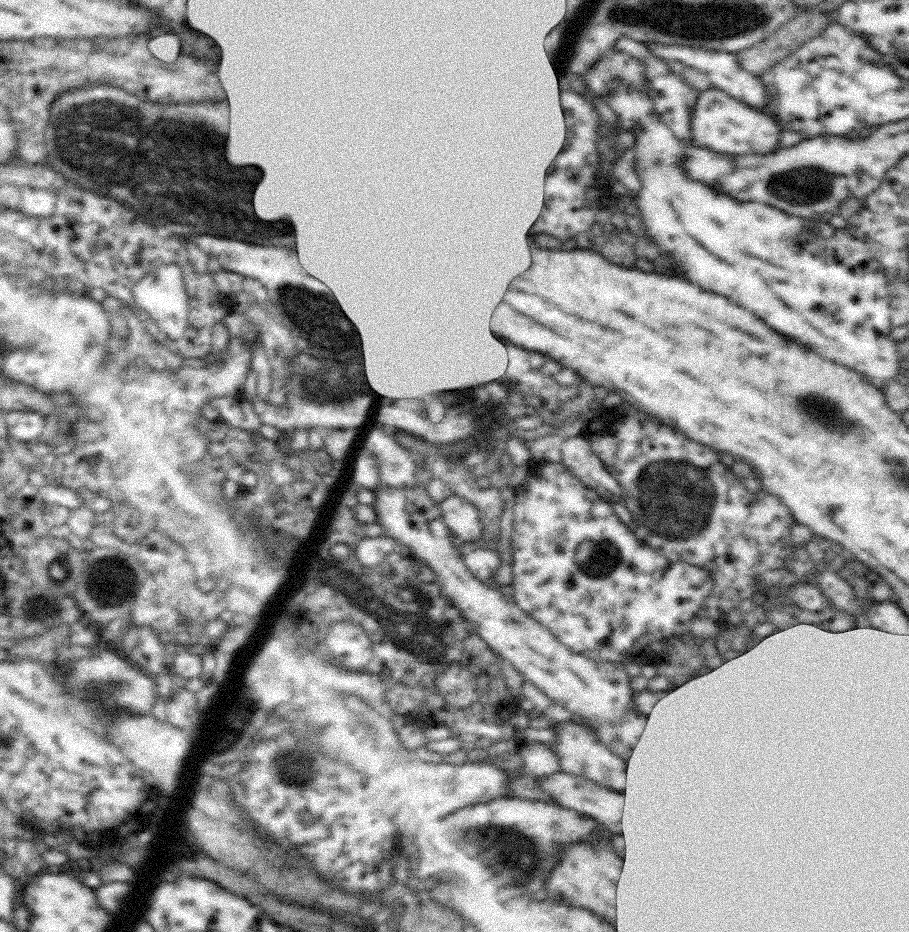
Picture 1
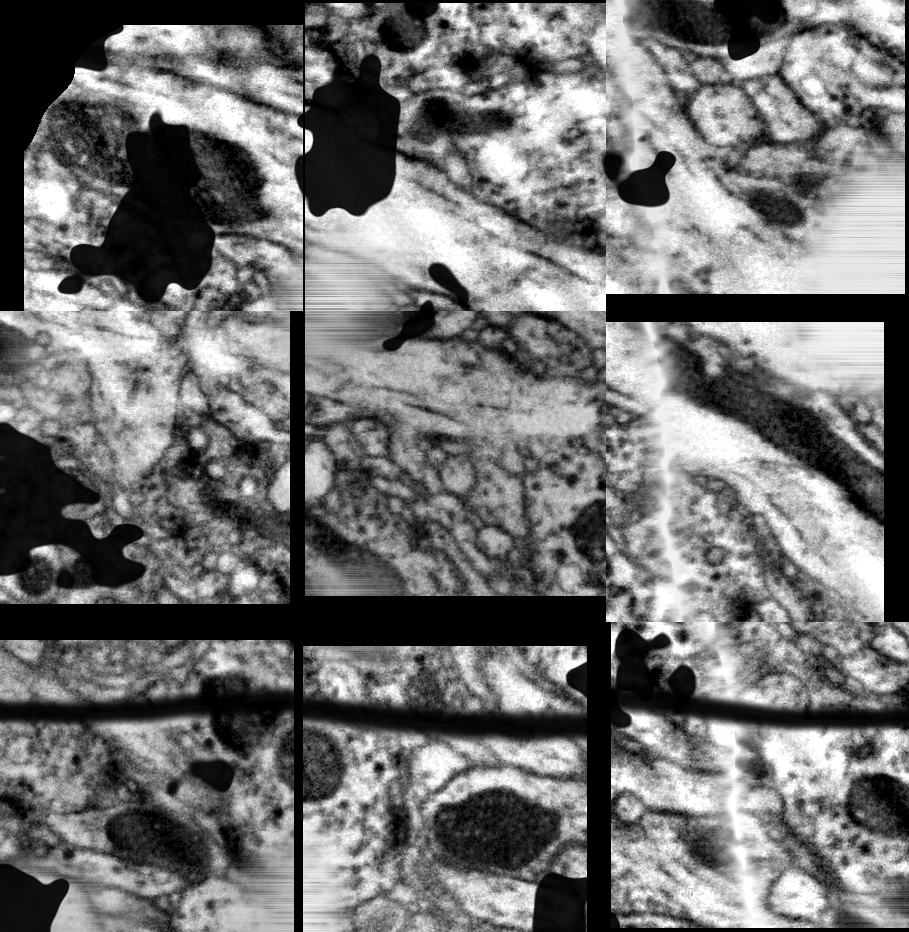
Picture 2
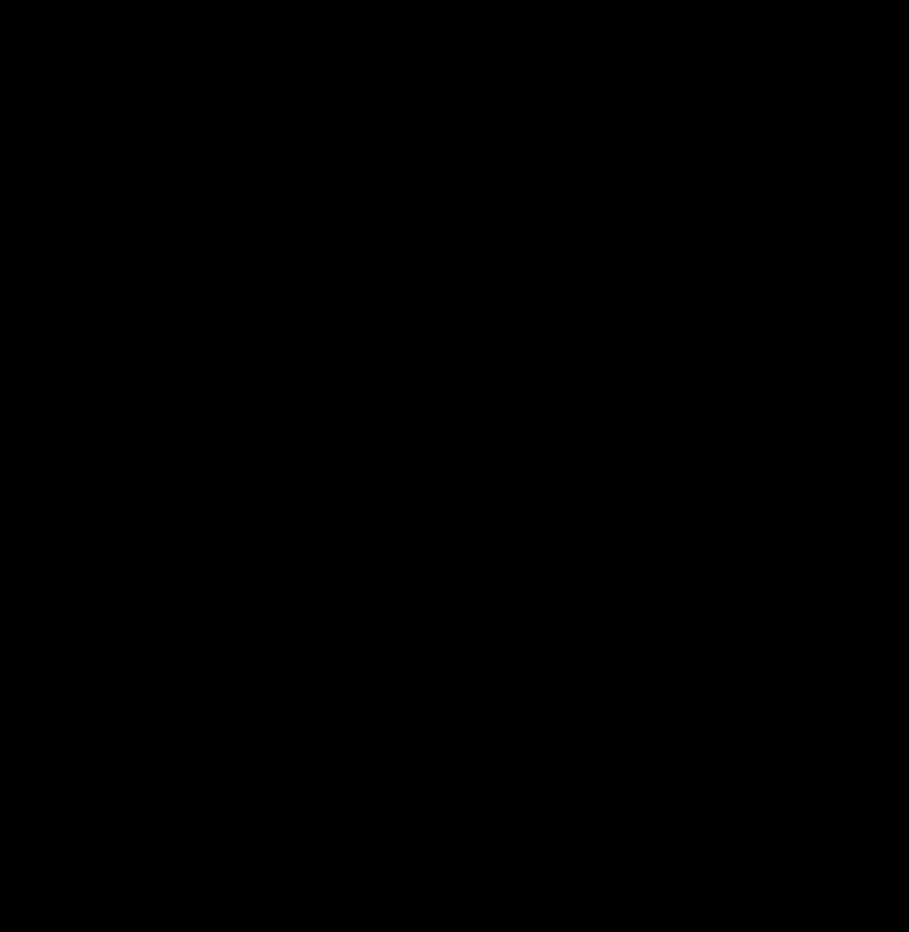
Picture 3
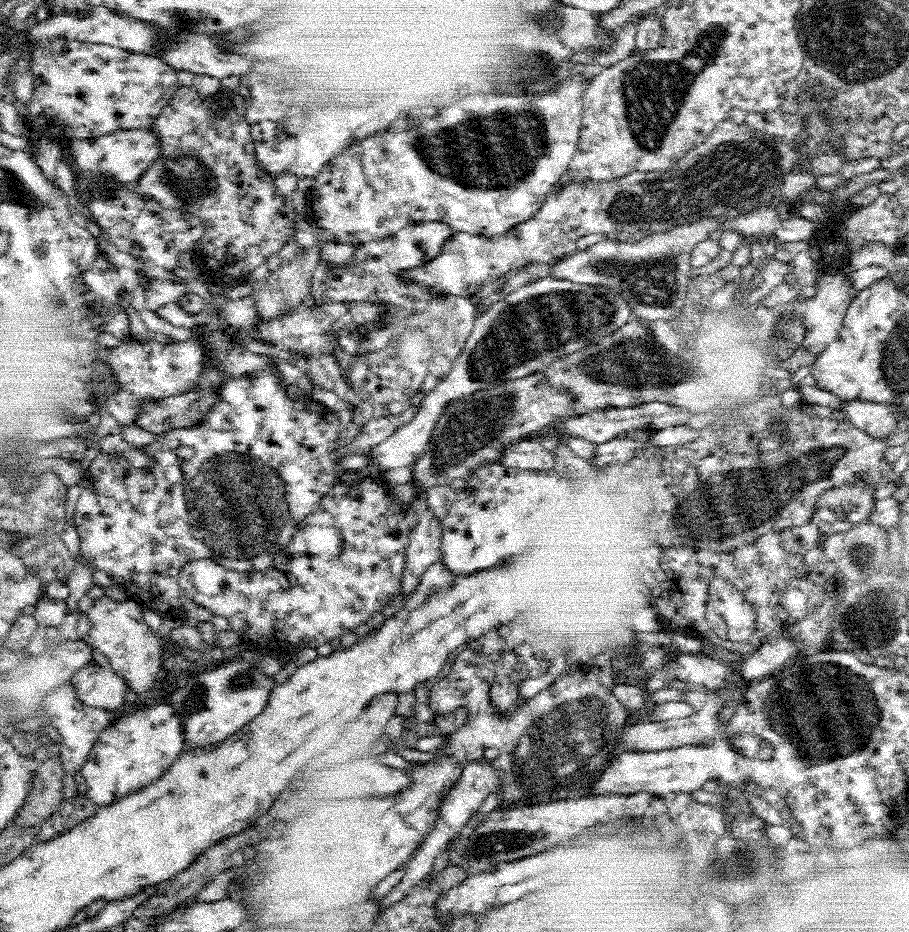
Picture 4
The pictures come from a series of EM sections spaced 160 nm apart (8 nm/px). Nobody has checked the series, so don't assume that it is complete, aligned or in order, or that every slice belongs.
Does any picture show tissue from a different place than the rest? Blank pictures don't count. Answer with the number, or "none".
none

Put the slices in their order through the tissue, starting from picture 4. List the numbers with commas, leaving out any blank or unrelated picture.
4, 1, 2

